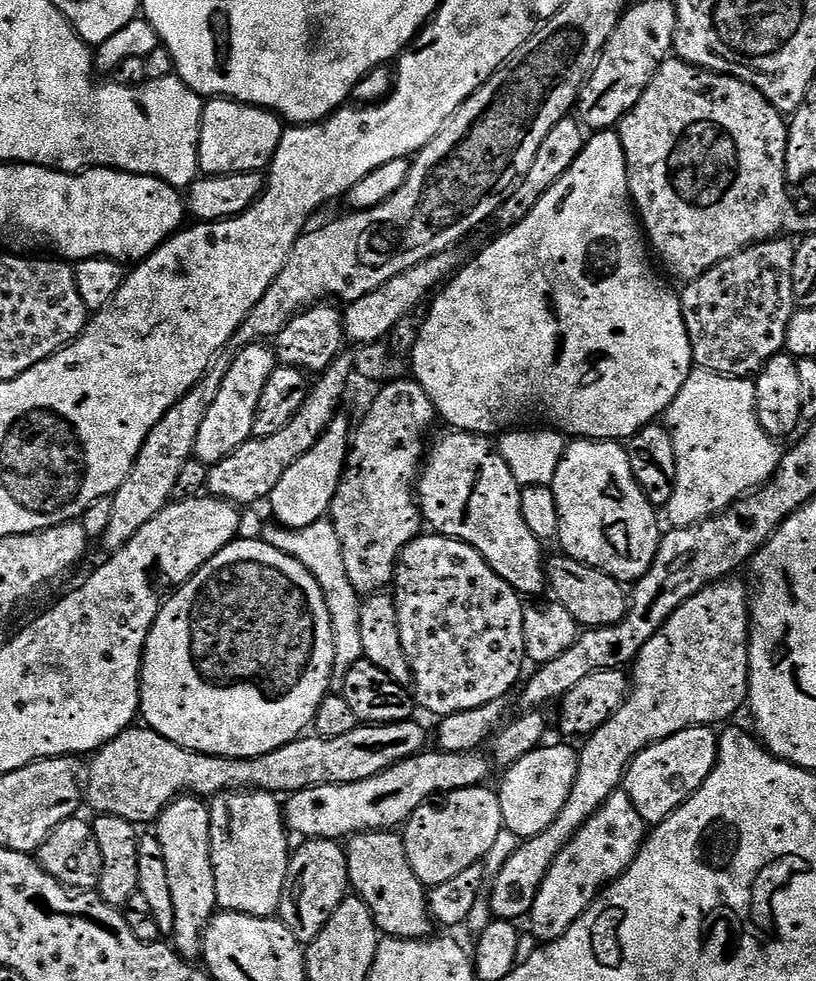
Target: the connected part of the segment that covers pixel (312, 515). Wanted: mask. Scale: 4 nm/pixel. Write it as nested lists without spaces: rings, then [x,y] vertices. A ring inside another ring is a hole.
[[[338,414],[330,422],[330,426],[318,438],[318,442],[309,452],[302,454],[282,474],[282,482],[274,486],[270,497],[272,512],[276,515],[275,523],[285,528],[305,528],[314,522],[325,519],[332,507],[332,499],[338,490],[340,480],[344,476],[344,466],[348,463],[350,451],[350,424],[344,414]]]

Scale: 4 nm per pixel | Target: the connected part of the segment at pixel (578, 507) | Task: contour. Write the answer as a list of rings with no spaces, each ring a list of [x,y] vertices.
[[[576,438],[564,449],[564,457],[554,474],[551,485],[554,498],[558,502],[558,518],[563,555],[574,558],[591,568],[602,570],[621,582],[641,580],[650,569],[660,545],[662,527],[656,521],[657,509],[642,494],[630,470],[628,449],[623,443],[611,440],[585,440]]]

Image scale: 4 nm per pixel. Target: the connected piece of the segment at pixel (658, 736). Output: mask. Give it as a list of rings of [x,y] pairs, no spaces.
[[[737,578],[717,580],[694,594],[642,646],[630,668],[630,691],[622,706],[579,749],[578,774],[566,806],[546,831],[527,837],[495,873],[490,907],[497,920],[520,922],[538,898],[542,878],[579,828],[623,785],[632,759],[644,748],[687,728],[723,725],[748,699],[750,588]]]

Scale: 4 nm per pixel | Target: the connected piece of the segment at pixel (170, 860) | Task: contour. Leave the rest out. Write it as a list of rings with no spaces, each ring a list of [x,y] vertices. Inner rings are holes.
[[[185,794],[167,804],[154,822],[154,834],[158,842],[162,842],[170,894],[174,898],[174,930],[170,933],[170,940],[180,959],[189,962],[199,961],[203,957],[204,931],[218,912],[210,854],[211,817],[212,809],[201,797]]]

